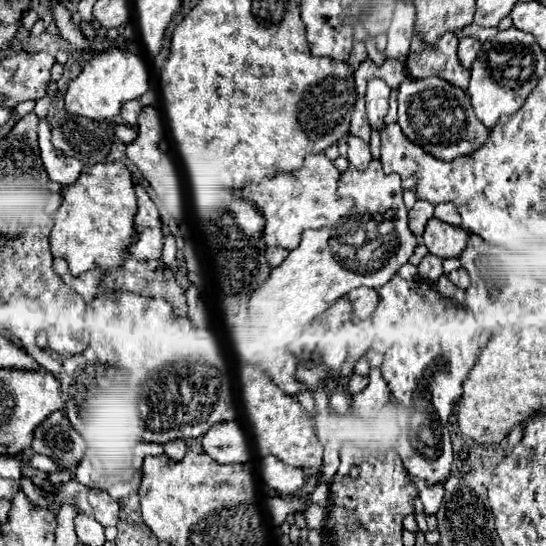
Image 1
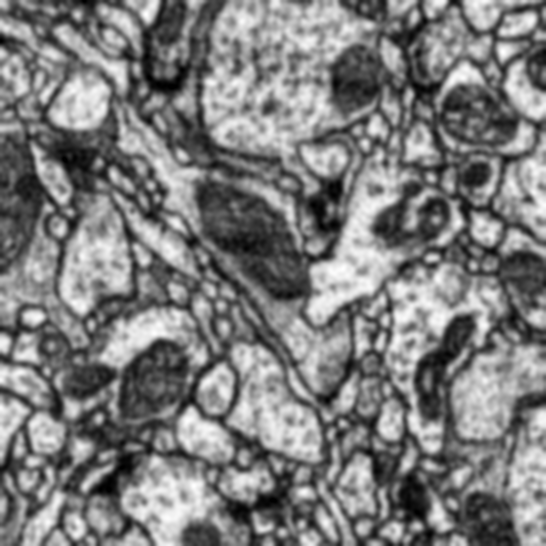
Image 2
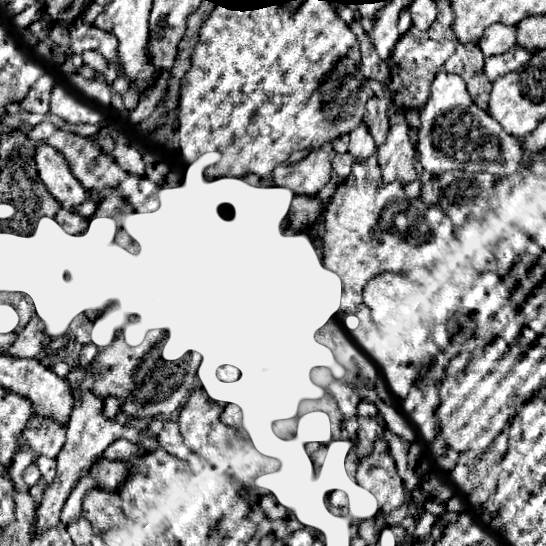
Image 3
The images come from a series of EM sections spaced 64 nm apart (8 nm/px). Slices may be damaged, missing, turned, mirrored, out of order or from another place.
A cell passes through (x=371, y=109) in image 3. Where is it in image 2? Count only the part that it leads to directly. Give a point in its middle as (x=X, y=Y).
(x=390, y=107)

